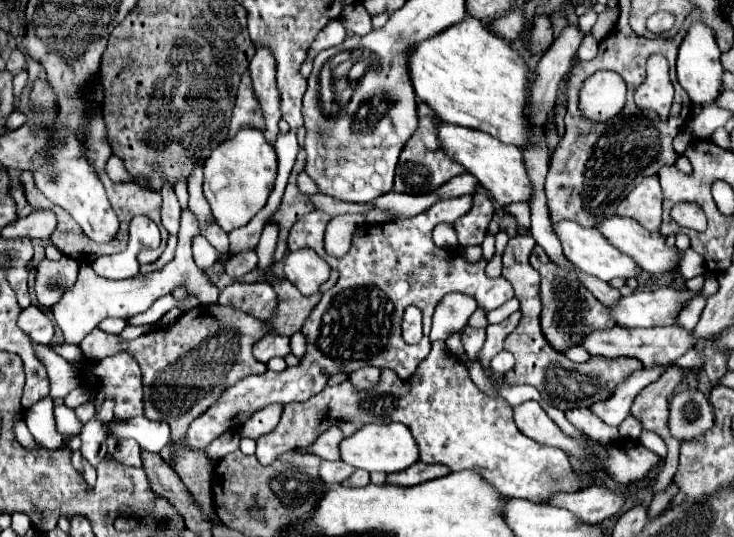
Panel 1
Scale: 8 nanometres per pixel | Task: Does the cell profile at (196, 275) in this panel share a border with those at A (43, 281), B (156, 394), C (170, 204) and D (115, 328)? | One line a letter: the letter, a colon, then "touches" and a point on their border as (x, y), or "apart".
A: touches (67, 289)
B: touches (86, 336)
C: touches (179, 222)
D: touches (110, 317)

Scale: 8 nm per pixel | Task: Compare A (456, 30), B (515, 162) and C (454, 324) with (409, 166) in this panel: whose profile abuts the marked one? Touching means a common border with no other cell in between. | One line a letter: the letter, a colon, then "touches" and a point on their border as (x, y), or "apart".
A: touches (430, 108)
B: touches (443, 151)
C: apart

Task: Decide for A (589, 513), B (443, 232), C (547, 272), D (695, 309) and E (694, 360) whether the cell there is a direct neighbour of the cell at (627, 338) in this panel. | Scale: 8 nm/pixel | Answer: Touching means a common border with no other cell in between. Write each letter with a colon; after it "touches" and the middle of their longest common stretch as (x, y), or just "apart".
A: apart
B: apart
C: touches (594, 331)
D: touches (684, 326)
E: touches (681, 355)

